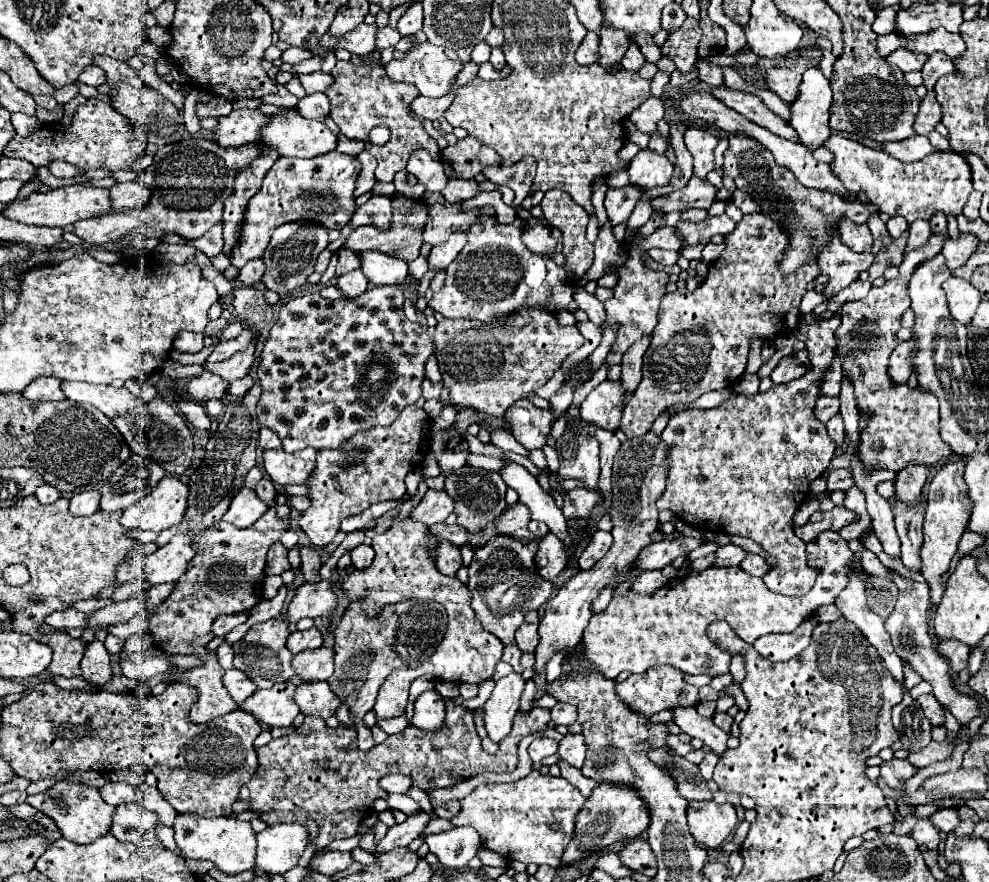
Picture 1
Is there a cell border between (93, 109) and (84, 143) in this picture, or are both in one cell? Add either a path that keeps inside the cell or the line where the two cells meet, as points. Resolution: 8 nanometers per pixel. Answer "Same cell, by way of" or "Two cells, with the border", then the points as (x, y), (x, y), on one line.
Same cell, by way of (76, 121)

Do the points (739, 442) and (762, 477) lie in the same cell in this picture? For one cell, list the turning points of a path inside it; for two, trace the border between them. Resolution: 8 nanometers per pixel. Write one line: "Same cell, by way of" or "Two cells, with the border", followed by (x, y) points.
Same cell, by way of (749, 463)

